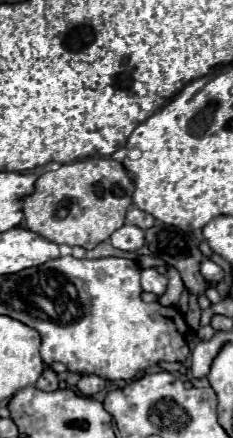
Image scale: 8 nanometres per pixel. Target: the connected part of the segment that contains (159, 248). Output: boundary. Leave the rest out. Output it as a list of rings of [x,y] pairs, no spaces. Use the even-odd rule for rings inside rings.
[[[156,221],[156,225],[146,231],[146,243],[148,243],[148,249],[150,249],[152,255],[162,257],[168,265],[172,265],[172,267],[180,273],[180,277],[182,277],[182,281],[184,281],[184,287],[186,287],[188,293],[190,293],[190,309],[188,309],[188,313],[186,313],[186,323],[196,331],[200,340],[209,340],[210,337],[214,335],[215,330],[210,325],[200,325],[200,305],[198,305],[198,297],[206,293],[206,289],[210,287],[210,283],[200,275],[200,263],[202,263],[204,255],[200,253],[196,241],[194,241],[188,233],[184,233],[184,231],[176,229],[176,227],[170,227],[170,225],[164,225],[164,223]]]

